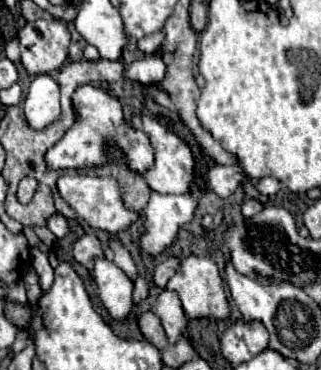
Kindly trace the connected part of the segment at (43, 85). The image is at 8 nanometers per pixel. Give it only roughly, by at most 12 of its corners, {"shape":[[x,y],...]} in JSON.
{"shape":[[38,75],[24,101],[30,127],[60,115],[60,85]]}

